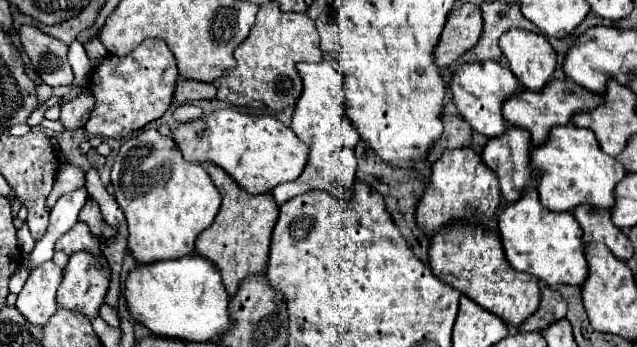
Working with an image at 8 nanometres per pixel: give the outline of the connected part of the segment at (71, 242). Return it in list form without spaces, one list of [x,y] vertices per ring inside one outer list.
[[[83,221],[75,223],[65,235],[61,235],[55,243],[55,249],[63,251],[67,255],[71,255],[75,251],[81,251],[81,249],[89,249],[89,253],[101,253],[99,239],[91,233],[89,225],[83,223]]]

